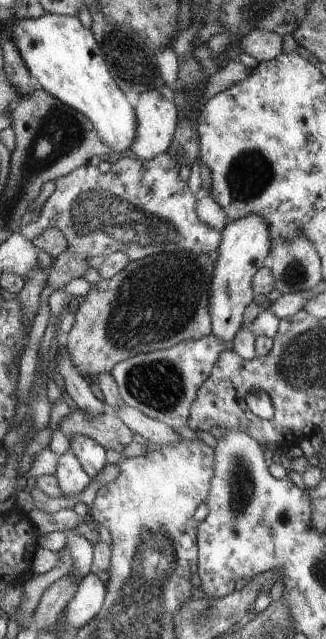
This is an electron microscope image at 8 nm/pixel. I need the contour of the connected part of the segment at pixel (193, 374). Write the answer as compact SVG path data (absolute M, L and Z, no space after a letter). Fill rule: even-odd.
M215 335L197 341L181 341L171 349L137 353L135 357L119 361L111 369L111 377L117 381L123 405L131 405L133 409L169 425L171 429L189 427L189 411L197 397L197 389L203 385L203 381L207 381L219 353L225 349L231 351L233 343L221 343Z

